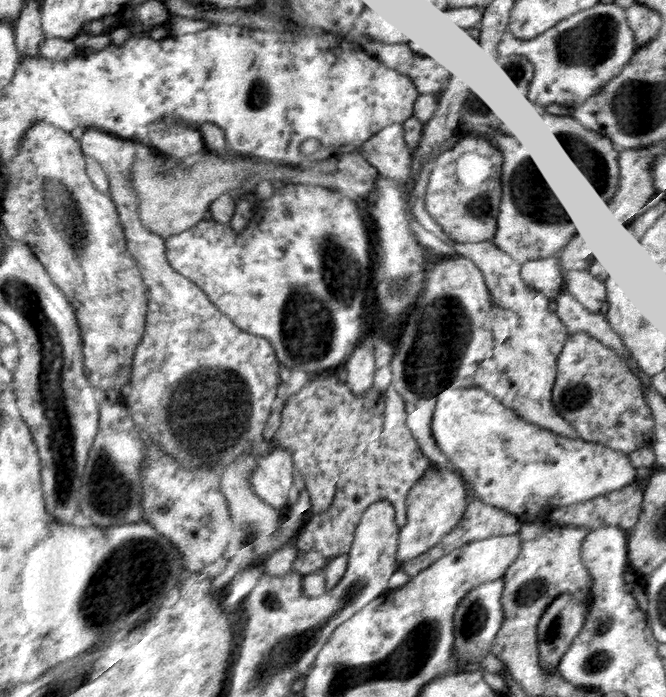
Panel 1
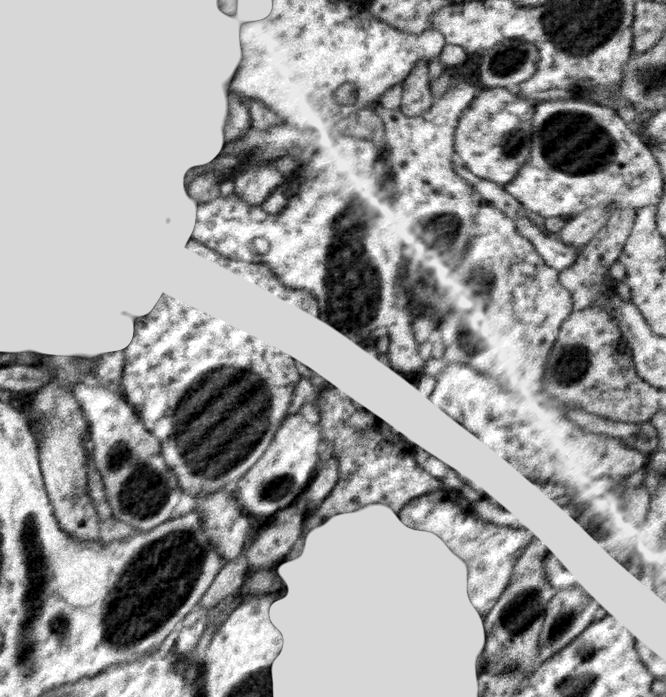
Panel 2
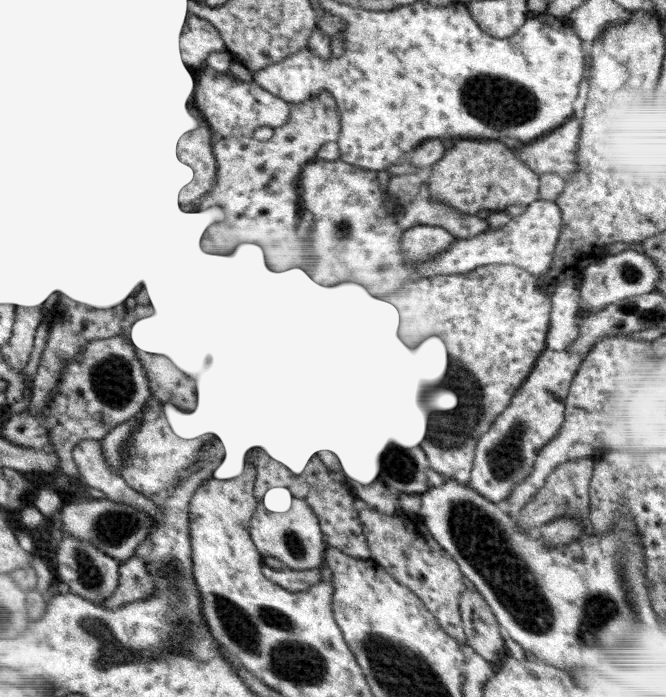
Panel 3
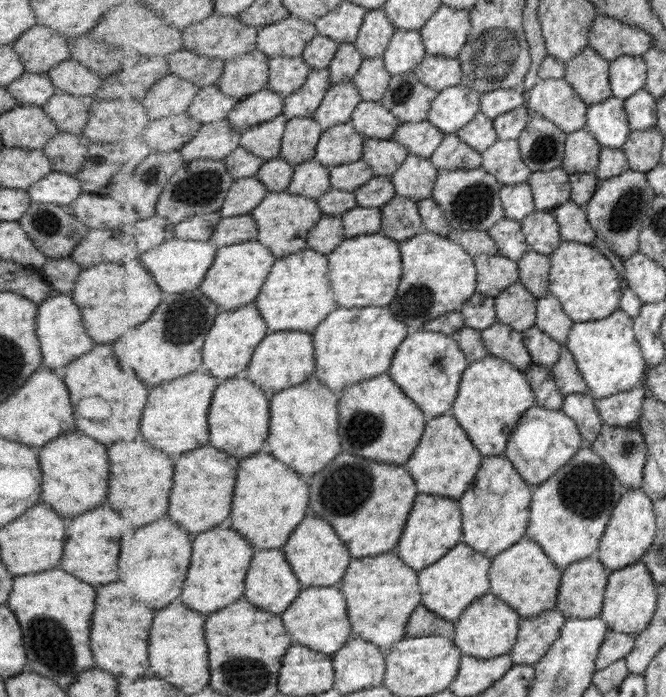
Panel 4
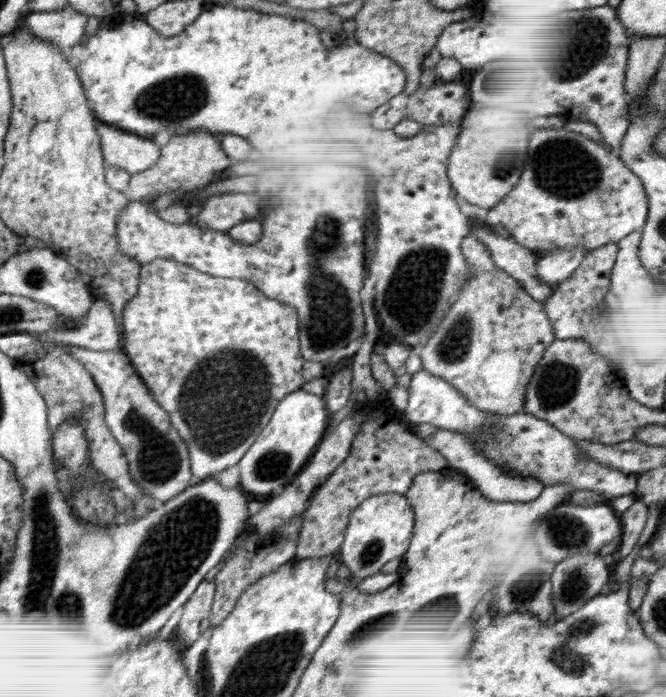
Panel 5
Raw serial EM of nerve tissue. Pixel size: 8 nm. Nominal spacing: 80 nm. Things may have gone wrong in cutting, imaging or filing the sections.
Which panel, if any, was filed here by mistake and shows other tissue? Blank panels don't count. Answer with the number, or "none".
4

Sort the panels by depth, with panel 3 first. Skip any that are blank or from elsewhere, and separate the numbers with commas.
3, 5, 2, 1

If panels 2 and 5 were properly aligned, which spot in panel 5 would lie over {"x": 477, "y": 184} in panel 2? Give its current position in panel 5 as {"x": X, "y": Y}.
{"x": 466, "y": 212}

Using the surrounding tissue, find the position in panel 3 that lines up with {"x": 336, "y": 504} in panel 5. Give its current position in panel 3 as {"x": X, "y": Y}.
{"x": 329, "y": 504}

